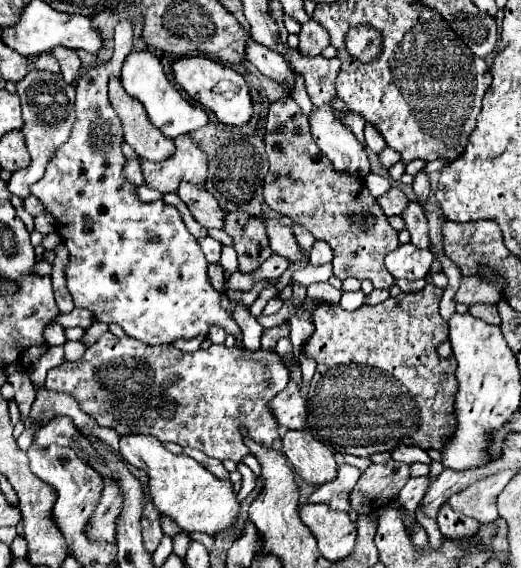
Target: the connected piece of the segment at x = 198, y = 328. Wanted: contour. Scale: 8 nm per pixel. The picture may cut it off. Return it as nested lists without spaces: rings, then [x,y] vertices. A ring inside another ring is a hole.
[[[122,20],[116,26],[114,42],[112,60],[90,68],[76,80],[76,122],[72,134],[50,158],[44,176],[30,186],[30,194],[36,196],[46,212],[56,218],[56,232],[70,250],[70,262],[64,268],[66,288],[76,308],[90,310],[98,322],[122,326],[128,336],[146,344],[172,344],[174,340],[206,336],[212,324],[222,326],[228,334],[240,340],[240,328],[226,310],[222,310],[220,292],[216,292],[208,280],[204,252],[186,230],[178,210],[164,204],[164,200],[142,202],[136,194],[136,186],[124,176],[124,132],[120,118],[108,100],[108,78],[120,76],[122,62],[132,52],[132,24],[128,20]]]

